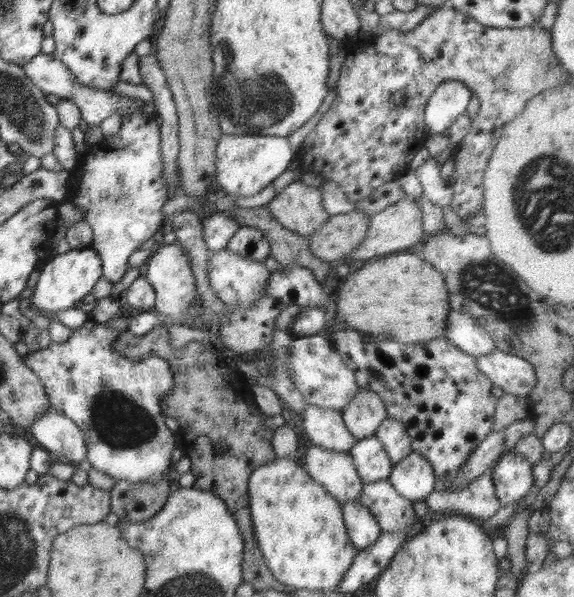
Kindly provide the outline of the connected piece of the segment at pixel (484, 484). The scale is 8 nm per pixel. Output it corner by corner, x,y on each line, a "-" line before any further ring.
494,462
482,474
472,479
465,487
452,492
449,497
441,496
440,490
434,489
424,500
424,504
438,512
444,507
447,512
455,512
464,517
484,520
498,512
500,501
495,497
493,483

